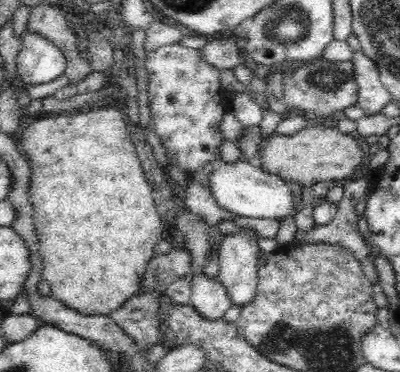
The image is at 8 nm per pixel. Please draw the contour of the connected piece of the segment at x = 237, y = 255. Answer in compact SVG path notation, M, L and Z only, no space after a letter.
M239 230L229 236L225 236L221 243L216 280L225 286L227 294L231 298L232 309L240 307L240 310L242 310L255 297L258 286L257 269L260 251L256 235L253 232L245 232L245 230Z

